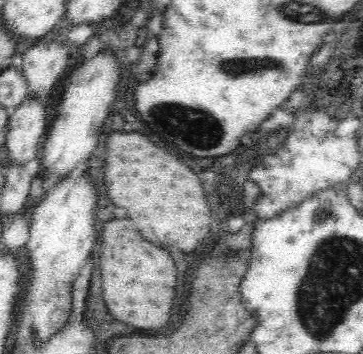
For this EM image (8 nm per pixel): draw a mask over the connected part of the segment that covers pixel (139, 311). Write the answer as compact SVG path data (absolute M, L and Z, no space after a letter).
M111 219L103 225L99 249L101 297L113 319L133 327L159 329L171 317L167 307L175 297L175 263L165 249L153 247L129 225L129 219Z

